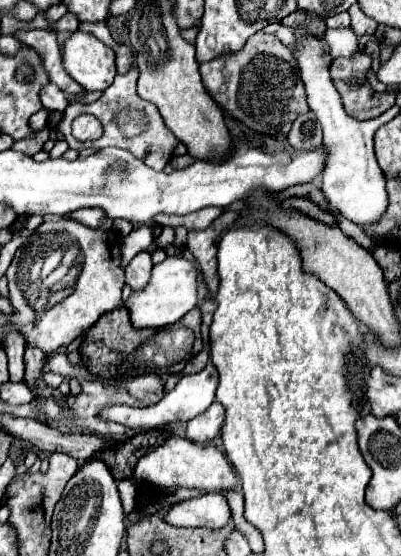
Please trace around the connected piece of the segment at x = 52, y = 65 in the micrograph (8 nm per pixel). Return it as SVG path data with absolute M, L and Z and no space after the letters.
M22 31L16 37L22 43L26 43L28 47L38 51L50 81L56 83L66 95L82 93L82 87L62 67L62 59L58 57L58 41L56 41L54 31Z

